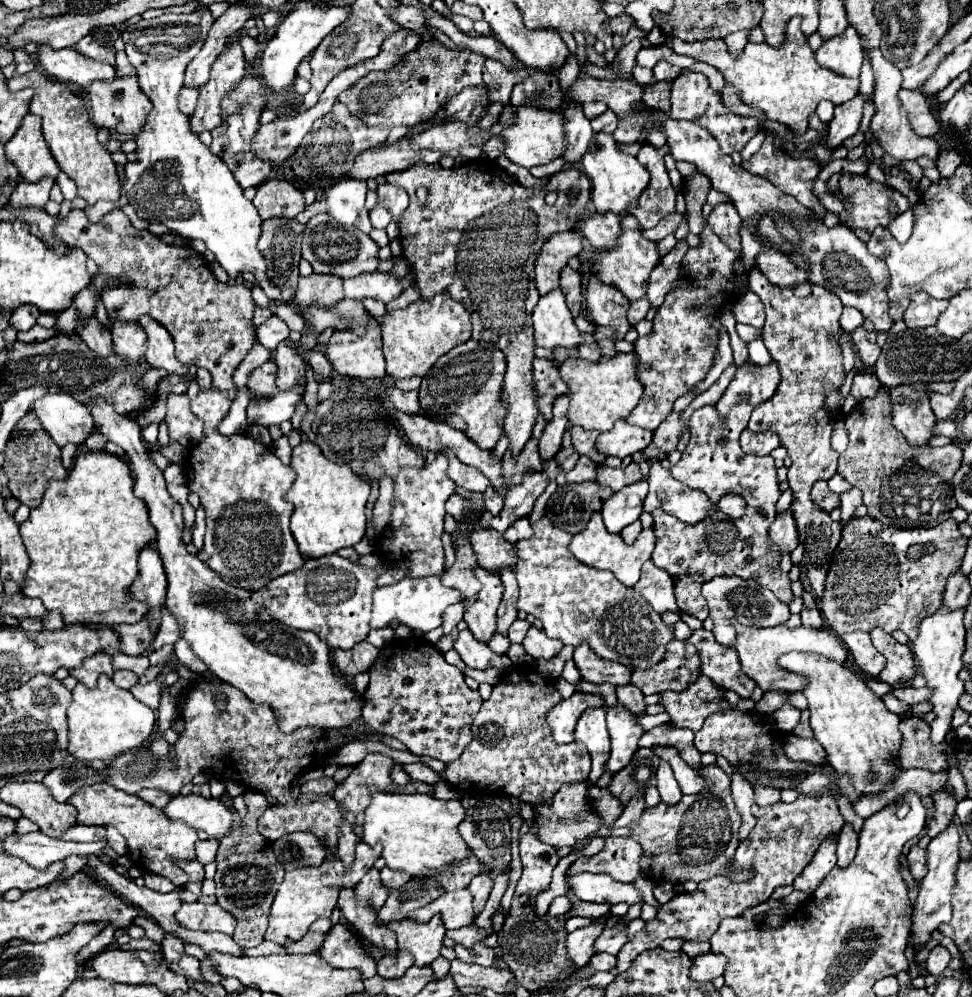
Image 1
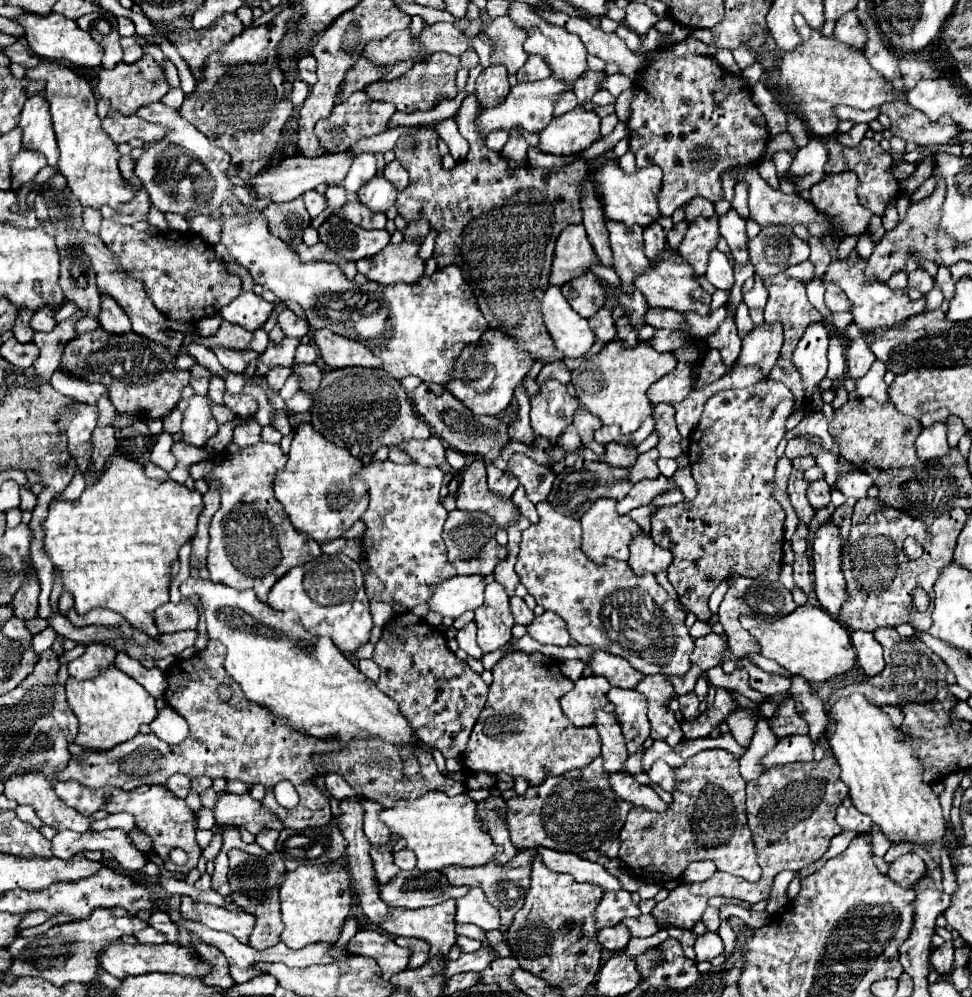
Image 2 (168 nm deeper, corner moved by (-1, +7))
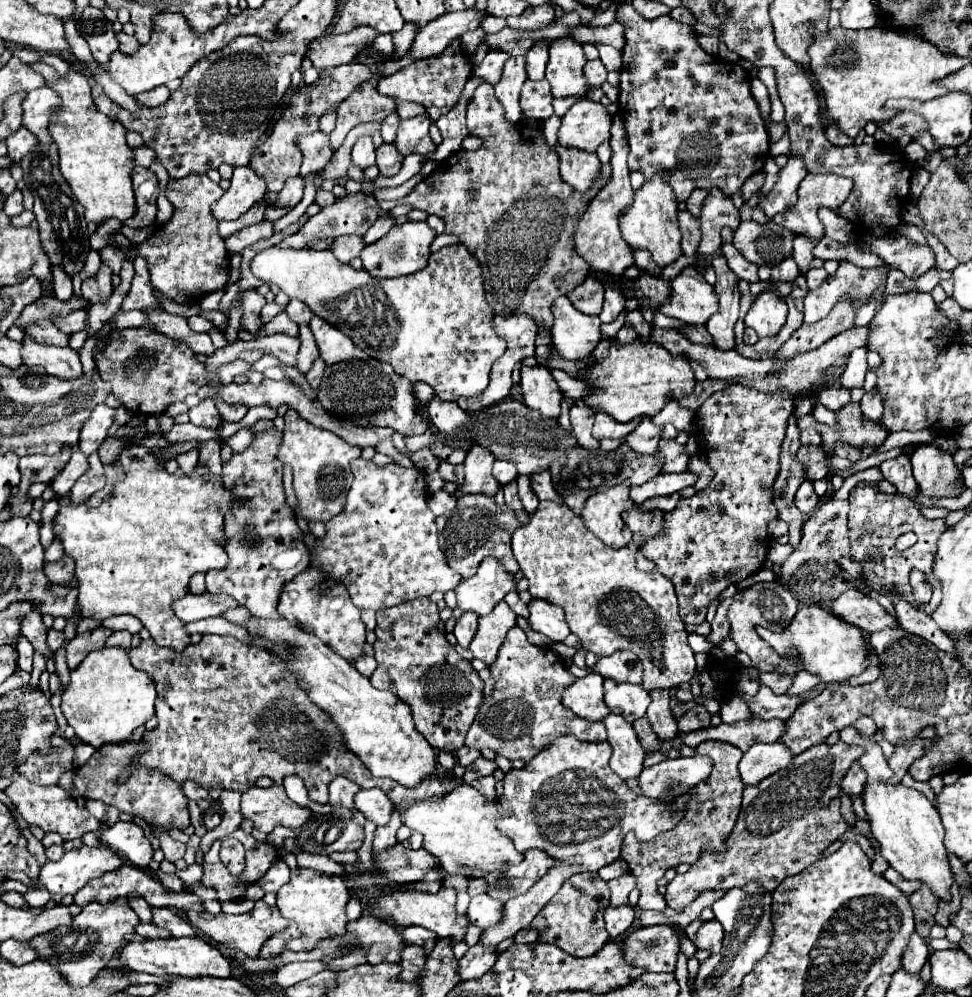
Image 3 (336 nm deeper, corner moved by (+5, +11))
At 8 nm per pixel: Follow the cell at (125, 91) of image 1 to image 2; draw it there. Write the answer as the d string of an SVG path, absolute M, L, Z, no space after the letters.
M143 55L137 63L127 65L121 61L113 69L101 69L97 89L101 97L107 97L111 101L113 109L121 111L123 115L133 115L139 107L159 101L169 91L169 83L165 79L163 67L151 55Z

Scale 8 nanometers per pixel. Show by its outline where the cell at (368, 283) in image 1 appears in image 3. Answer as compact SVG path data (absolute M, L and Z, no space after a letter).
M423 221L423 223L403 223L403 225L395 225L385 237L381 237L381 241L367 245L361 251L361 261L363 267L369 275L373 277L403 277L403 275L411 275L421 271L427 265L429 259L429 245L435 239L435 231Z

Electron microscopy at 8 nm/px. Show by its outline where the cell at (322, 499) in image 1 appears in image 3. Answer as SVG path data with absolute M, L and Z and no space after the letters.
M293 409L285 413L285 431L283 431L283 443L279 449L279 461L285 465L291 465L293 469L293 489L297 497L295 515L305 519L307 523L317 521L331 521L335 515L341 513L345 507L345 497L351 487L353 475L349 471L349 463L355 457L361 457L361 447L349 445L341 437L337 437L331 431L319 429L299 417Z

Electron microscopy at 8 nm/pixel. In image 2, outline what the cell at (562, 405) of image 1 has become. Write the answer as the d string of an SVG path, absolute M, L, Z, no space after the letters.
M545 379L539 393L531 397L531 427L535 435L557 441L563 429L573 421L579 401L567 393L567 387L555 379Z

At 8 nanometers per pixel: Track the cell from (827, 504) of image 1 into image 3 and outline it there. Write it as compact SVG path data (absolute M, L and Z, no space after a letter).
M803 481L795 493L795 505L801 513L811 513L819 503L819 497L817 493L813 491L813 483L811 481Z

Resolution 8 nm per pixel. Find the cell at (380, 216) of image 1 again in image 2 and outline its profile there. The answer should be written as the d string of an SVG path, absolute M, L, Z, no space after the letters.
M373 177L359 191L359 201L367 205L371 211L387 211L395 203L397 189L385 177Z

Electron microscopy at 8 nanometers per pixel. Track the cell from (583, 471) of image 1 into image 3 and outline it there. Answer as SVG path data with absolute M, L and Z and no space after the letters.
M645 417L639 423L639 427L625 437L623 445L627 445L629 449L633 449L635 453L653 455L653 453L657 453L659 439L661 439L661 427L659 425L653 425L651 419Z

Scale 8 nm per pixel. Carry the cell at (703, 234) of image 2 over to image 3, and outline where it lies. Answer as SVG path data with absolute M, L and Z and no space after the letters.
M713 189L709 191L709 195L707 195L705 203L703 203L699 221L701 221L701 241L699 241L699 245L697 245L697 255L713 255L713 253L717 253L717 251L721 249L721 235L719 235L719 231L721 231L723 227L737 229L739 223L741 223L739 211L733 207L731 197L725 197L721 191L713 191Z

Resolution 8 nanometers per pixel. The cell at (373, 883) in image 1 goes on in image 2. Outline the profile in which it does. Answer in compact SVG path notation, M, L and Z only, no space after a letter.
M391 835L389 843L373 847L371 849L371 859L373 859L373 867L377 873L377 881L383 885L389 879L393 879L399 873L399 867L393 863L393 847L399 841L399 835Z

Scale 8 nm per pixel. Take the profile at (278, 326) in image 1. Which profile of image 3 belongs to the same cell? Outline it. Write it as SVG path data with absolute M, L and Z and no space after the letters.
M293 299L293 301L285 307L285 313L287 313L289 319L291 319L293 323L297 323L297 325L301 325L301 323L309 323L311 317L313 317L311 309L309 309L305 303L297 301L297 299Z

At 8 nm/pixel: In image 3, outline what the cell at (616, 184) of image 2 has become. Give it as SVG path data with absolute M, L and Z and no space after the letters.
M651 177L641 185L641 189L635 191L633 203L623 209L619 217L619 227L623 239L633 247L633 249L647 249L651 257L655 259L657 265L665 267L673 263L681 255L681 233L677 227L677 201L673 195L673 189L661 177Z

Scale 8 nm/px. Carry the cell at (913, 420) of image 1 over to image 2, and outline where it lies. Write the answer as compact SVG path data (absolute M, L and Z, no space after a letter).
M937 423L929 429L923 429L921 435L917 437L917 453L921 461L929 459L939 459L949 453L949 443L947 443L947 429L943 423Z

